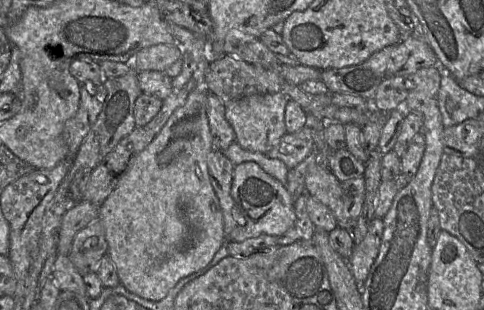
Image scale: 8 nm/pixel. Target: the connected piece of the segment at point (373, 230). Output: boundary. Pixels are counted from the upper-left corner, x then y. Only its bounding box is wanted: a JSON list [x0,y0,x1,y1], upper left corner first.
[348,217,383,291]

